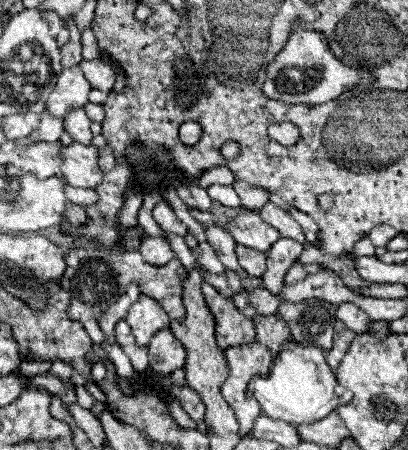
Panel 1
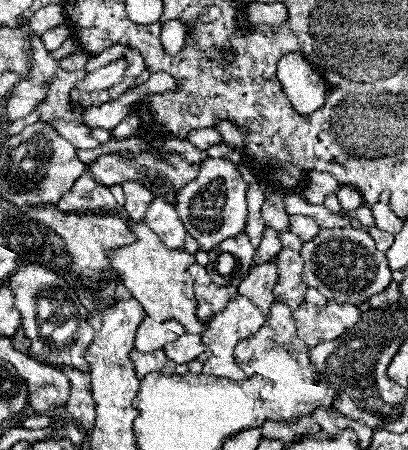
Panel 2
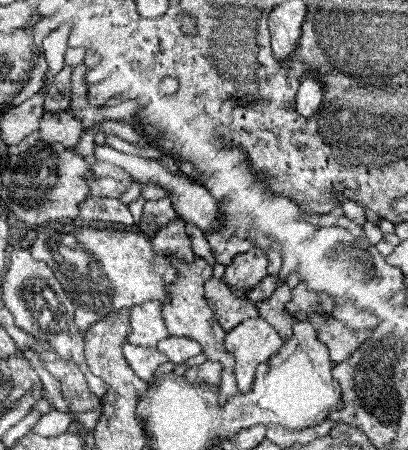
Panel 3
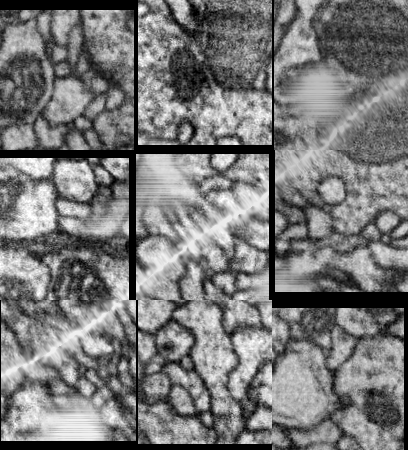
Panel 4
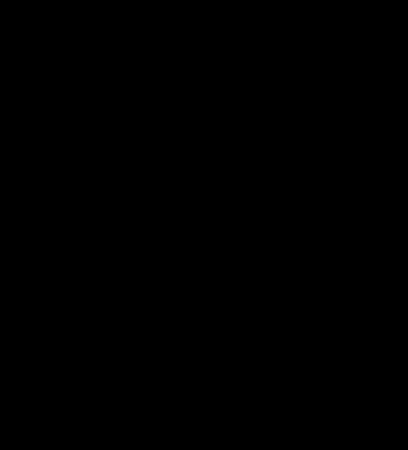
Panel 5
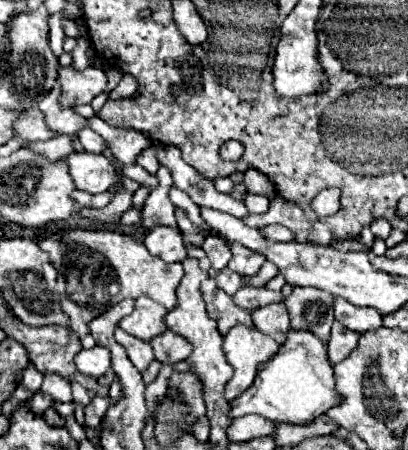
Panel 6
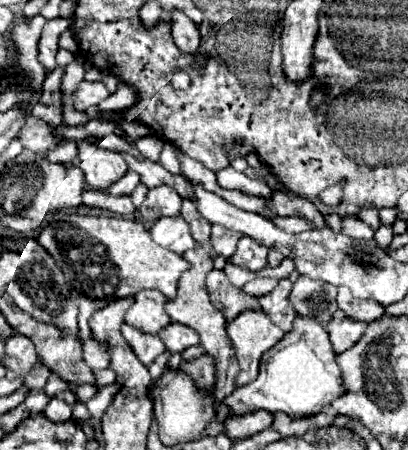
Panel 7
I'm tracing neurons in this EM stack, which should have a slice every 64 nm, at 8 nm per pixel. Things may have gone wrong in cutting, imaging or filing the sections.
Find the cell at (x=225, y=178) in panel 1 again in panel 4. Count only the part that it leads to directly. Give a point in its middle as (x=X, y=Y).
(x=219, y=183)

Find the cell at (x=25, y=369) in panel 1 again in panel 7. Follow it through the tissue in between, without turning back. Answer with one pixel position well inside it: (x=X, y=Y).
(x=36, y=381)

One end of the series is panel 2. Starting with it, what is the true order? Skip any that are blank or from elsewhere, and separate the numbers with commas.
2, 3, 7, 6, 4, 1

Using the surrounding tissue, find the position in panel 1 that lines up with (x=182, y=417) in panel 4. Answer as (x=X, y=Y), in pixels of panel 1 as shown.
(x=176, y=426)

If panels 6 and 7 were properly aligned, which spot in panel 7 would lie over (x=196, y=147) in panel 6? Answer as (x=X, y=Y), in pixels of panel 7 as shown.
(x=202, y=139)

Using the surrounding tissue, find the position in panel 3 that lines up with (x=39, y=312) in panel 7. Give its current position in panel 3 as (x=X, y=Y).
(x=38, y=324)

